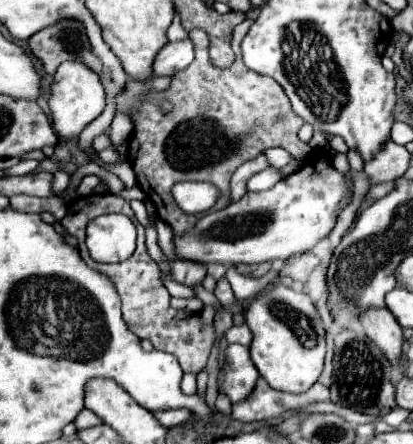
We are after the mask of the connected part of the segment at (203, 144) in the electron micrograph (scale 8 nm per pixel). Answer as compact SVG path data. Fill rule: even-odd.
M246 19L244 23L240 23L240 25L235 27L232 33L232 47L235 48L236 61L226 71L222 71L222 69L218 69L218 67L214 67L210 63L210 57L208 57L208 35L204 31L198 31L198 29L190 31L190 41L194 43L194 51L196 51L196 59L192 61L192 65L186 67L184 71L178 71L172 77L170 89L160 93L148 94L148 97L144 99L144 105L132 113L134 131L132 131L132 137L130 137L128 161L132 163L132 167L136 171L138 187L146 193L146 185L148 185L148 195L150 195L148 199L156 207L158 219L162 219L164 223L168 223L172 227L174 237L188 233L199 219L196 215L184 213L174 203L174 197L172 197L172 191L170 191L174 183L180 183L180 181L208 181L208 183L212 183L220 191L220 197L218 197L218 201L213 207L213 211L219 211L228 205L228 199L230 199L230 193L228 193L230 177L242 163L254 159L256 155L264 153L270 147L286 149L296 161L300 161L300 159L304 161L310 155L310 151L312 151L308 143L302 143L298 139L298 129L304 123L302 123L302 119L298 115L294 115L294 111L290 107L290 99L286 97L282 87L278 83L274 83L274 79L250 71L244 65L244 61L242 61L242 53L240 53L238 48L241 48L241 41L244 39L244 35L248 33L248 29L252 27L252 23L254 23L252 19ZM163 100L172 102L174 106L169 113L164 114L160 111L160 101ZM183 122L186 122L186 133L184 133L184 129L180 131L180 125Z

